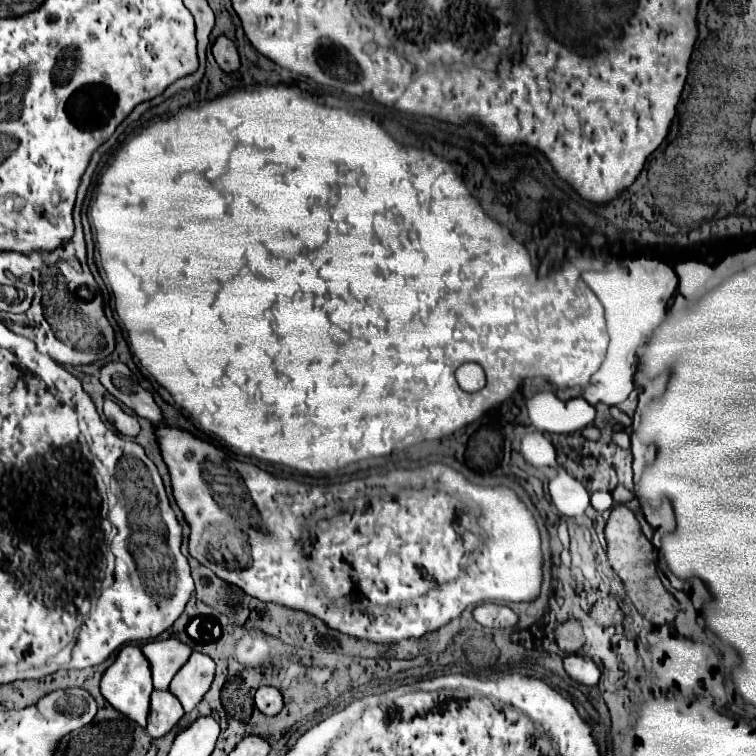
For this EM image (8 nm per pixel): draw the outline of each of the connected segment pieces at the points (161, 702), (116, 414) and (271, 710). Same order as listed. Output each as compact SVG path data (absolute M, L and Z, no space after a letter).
M168 690L164 692L154 692L152 694L152 704L150 704L150 714L148 714L148 726L146 732L152 738L162 738L168 734L176 722L184 716L184 710L176 698Z
M110 400L104 402L104 416L106 416L106 420L108 420L120 434L130 436L130 438L138 436L138 432L140 432L138 420L136 420L134 416L126 414L116 402L110 402Z
M272 686L258 688L256 696L254 696L254 702L256 702L258 710L262 714L266 714L266 716L276 716L282 710L282 706L284 706L282 694L276 688L272 688Z

